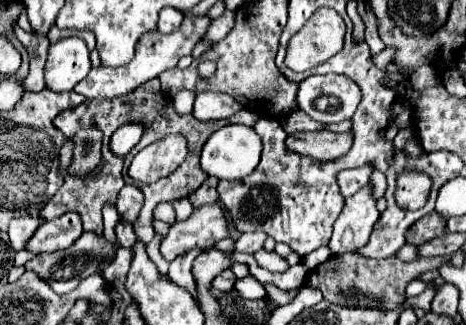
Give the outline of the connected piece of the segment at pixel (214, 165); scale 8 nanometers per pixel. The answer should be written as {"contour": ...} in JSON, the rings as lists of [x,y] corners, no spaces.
{"contour":[[[226,125],[216,133],[212,133],[210,139],[206,141],[202,151],[202,169],[218,179],[242,179],[256,169],[260,153],[262,153],[262,139],[252,127]]]}

